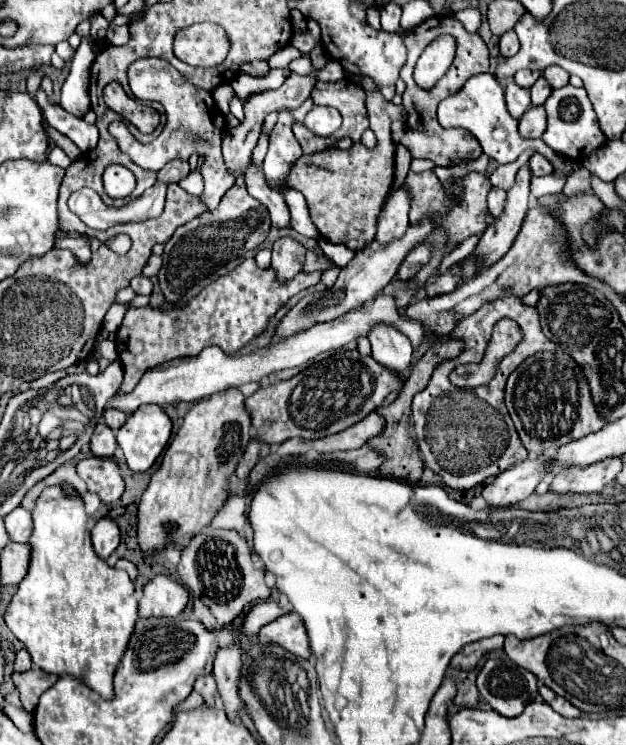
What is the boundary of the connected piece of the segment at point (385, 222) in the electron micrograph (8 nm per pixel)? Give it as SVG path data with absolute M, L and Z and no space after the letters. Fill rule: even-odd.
M398 188L385 202L377 216L377 234L375 240L387 244L395 238L401 238L409 226L409 196L407 192Z

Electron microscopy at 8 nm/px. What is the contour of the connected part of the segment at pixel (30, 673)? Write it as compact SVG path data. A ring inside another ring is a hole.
M31 668L23 674L13 674L13 682L17 686L17 690L21 692L21 702L23 702L23 708L27 712L33 712L35 710L35 704L39 702L39 696L51 688L55 684L57 676L55 674L47 674L39 668Z

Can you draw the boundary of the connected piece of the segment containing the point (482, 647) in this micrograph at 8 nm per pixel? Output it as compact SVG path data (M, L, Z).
M491 636L491 638L483 638L483 640L475 640L465 644L457 656L451 660L451 666L455 668L463 668L463 670L471 670L477 666L477 662L481 660L481 656L489 650L499 650L503 648L503 636Z

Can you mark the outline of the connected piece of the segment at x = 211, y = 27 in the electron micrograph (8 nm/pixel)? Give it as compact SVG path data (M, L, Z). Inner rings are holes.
M193 24L191 28L183 28L177 32L173 52L181 62L191 66L217 66L229 52L227 32L223 32L219 24Z

